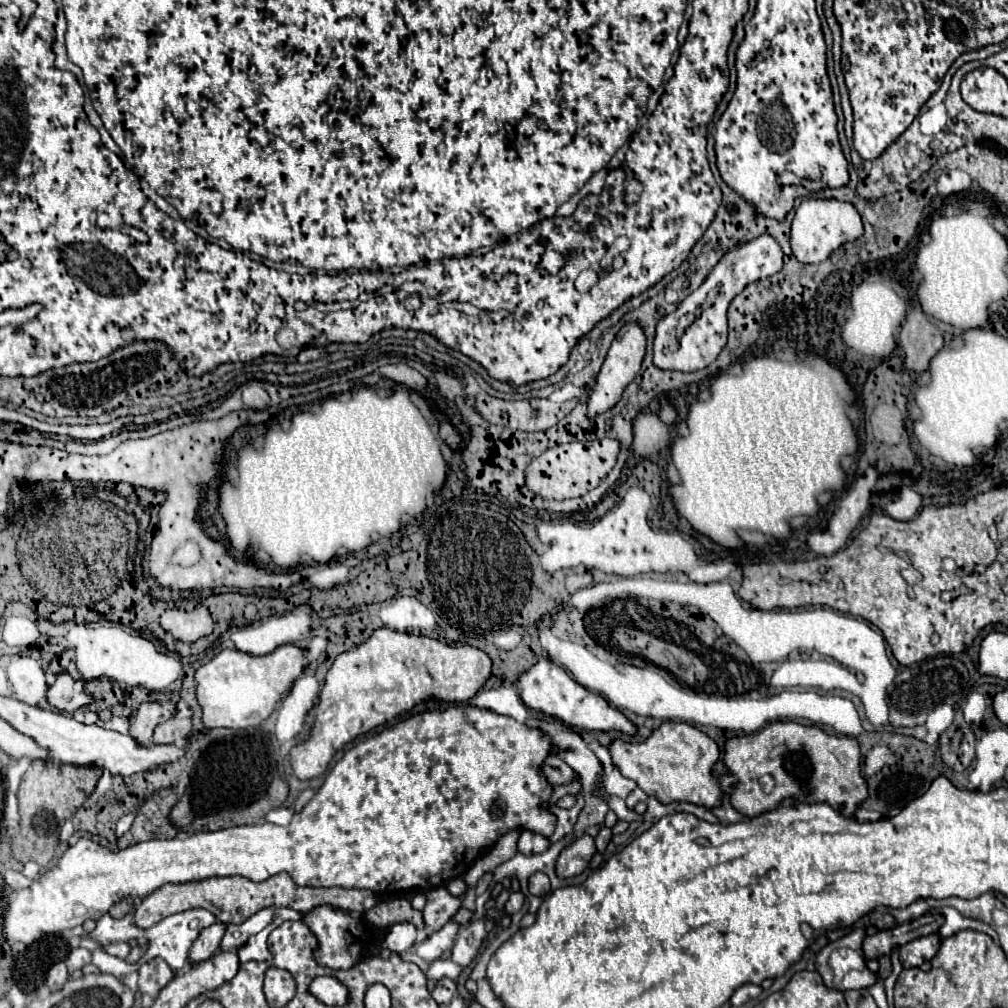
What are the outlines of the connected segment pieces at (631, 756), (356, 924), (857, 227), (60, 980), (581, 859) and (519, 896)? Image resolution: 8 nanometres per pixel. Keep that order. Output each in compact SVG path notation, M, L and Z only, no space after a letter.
M665 721L643 743L627 743L615 739L609 747L613 765L633 779L647 795L655 795L661 803L689 801L695 805L715 807L721 801L721 789L711 775L711 767L719 759L719 747L697 727L681 721Z
M329 905L313 909L303 921L319 939L319 951L315 953L319 965L327 965L331 969L349 969L361 961L361 921L343 915Z
M805 199L801 201L791 223L791 249L803 263L821 263L835 249L851 243L863 235L863 223L857 209L851 203L837 199Z
M63 961L55 963L55 965L49 969L49 973L47 973L47 985L49 985L51 991L61 989L67 979L69 979L69 971L67 971L67 965L65 965Z
M591 835L577 837L569 847L565 847L557 859L557 875L559 877L573 877L579 875L595 855L595 839Z
M511 893L511 897L509 897L509 901L507 901L507 905L505 905L505 913L509 913L509 915L513 915L513 913L517 913L519 909L521 909L521 905L523 905L523 893Z

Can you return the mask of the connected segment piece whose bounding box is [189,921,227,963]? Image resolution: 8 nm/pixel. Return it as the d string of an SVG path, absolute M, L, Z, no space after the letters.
M217 921L213 925L209 925L207 929L203 929L199 933L199 937L195 939L193 947L191 947L191 953L189 953L189 963L197 963L197 961L203 961L207 957L211 957L213 953L219 951L219 943L223 939L223 933L225 933L225 923Z

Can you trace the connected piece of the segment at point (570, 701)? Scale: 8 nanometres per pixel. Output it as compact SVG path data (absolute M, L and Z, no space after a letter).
M549 659L537 661L531 669L527 669L519 677L519 687L521 687L521 699L527 707L539 709L547 715L555 715L557 719L565 721L567 725L573 725L577 729L587 729L587 731L611 731L617 729L621 733L635 733L633 723L615 707L611 707L601 695L587 691L579 683L575 683L565 669L559 665L551 663Z

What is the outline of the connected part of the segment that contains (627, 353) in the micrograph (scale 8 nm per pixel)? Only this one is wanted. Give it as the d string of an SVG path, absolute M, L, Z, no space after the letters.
M631 321L631 323L625 323L621 327L621 331L617 333L617 337L613 339L611 347L609 347L609 353L605 357L605 363L597 375L597 381L595 381L595 387L593 387L593 393L589 397L589 415L597 415L597 413L603 413L607 409L611 409L619 399L621 399L621 393L623 389L635 379L635 375L639 373L641 369L641 361L643 361L643 355L645 355L645 349L647 349L647 335L643 331L643 327L637 323L637 321Z

